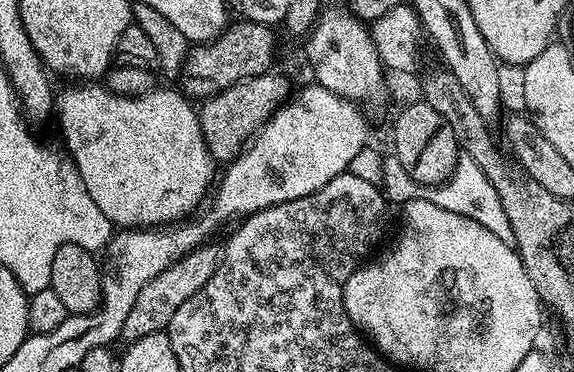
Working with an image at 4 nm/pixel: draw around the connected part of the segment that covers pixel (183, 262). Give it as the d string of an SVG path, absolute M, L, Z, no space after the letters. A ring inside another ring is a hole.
M211 243L200 245L165 270L161 270L161 274L157 274L157 278L153 278L153 282L149 282L149 286L145 286L141 294L137 294L137 302L133 302L129 318L125 318L122 334L124 341L138 342L146 336L166 333L169 322L173 322L173 314L177 314L177 310L181 310L181 305L189 302L189 298L193 298L193 294L197 294L197 290L201 290L201 286L209 282L209 278L217 270L219 261L223 259L222 247L218 243Z

